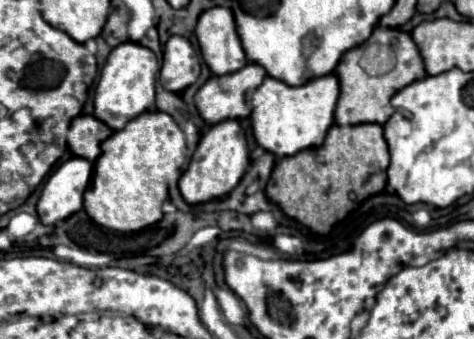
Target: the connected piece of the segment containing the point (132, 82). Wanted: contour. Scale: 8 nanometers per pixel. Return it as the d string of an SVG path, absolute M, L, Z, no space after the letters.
M124 42L116 46L110 52L96 84L94 116L108 124L112 130L122 130L132 118L150 110L150 106L154 104L154 82L158 70L158 60L152 50L134 42Z

